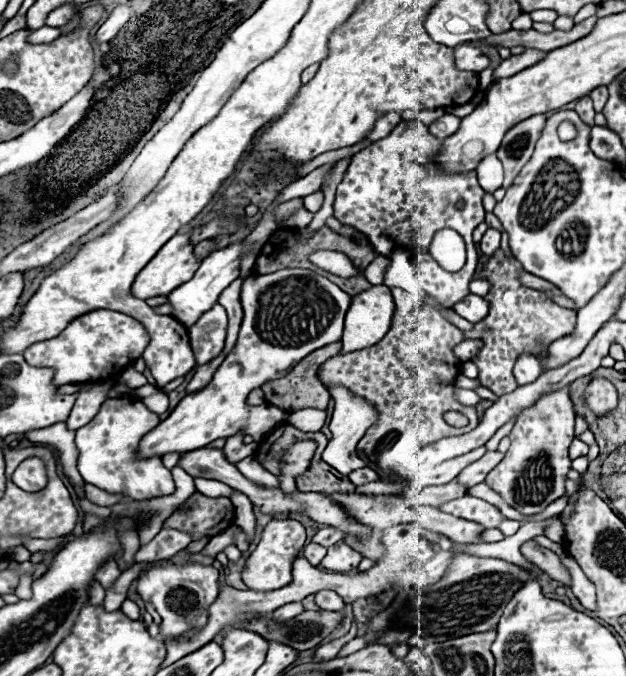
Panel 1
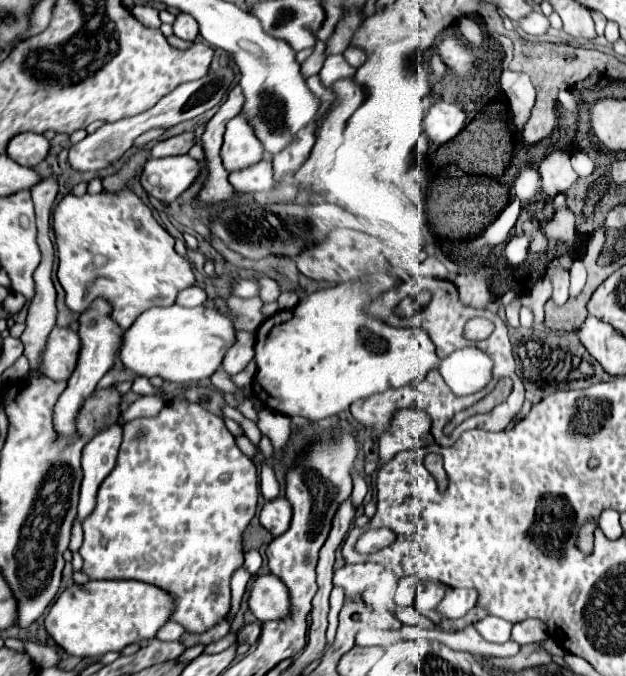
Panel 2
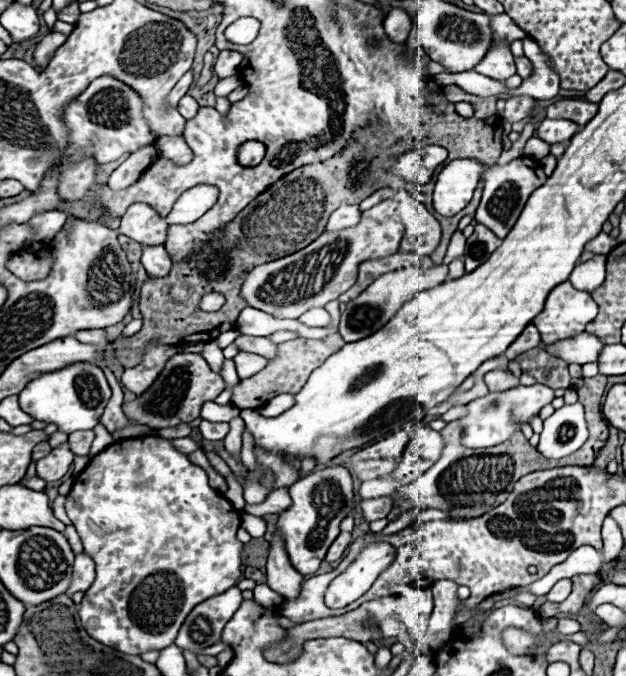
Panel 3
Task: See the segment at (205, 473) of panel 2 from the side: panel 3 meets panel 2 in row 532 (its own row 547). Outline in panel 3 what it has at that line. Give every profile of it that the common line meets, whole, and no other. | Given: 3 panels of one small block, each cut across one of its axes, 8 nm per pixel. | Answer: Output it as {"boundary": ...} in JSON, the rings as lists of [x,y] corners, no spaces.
{"boundary":[[[150,436],[150,438],[136,438],[136,440],[122,440],[116,442],[112,446],[108,446],[104,452],[96,454],[90,464],[84,468],[84,472],[78,476],[76,484],[72,486],[72,492],[66,496],[66,512],[70,516],[70,520],[74,522],[74,528],[78,530],[82,544],[84,544],[84,554],[88,554],[94,562],[96,562],[96,580],[94,584],[86,590],[84,600],[80,604],[80,620],[82,626],[86,628],[86,632],[106,644],[112,646],[120,652],[134,652],[134,654],[144,654],[148,650],[162,650],[166,646],[170,646],[184,622],[184,618],[188,616],[188,612],[200,604],[202,600],[208,600],[210,596],[218,596],[220,592],[224,592],[226,588],[236,586],[238,578],[242,576],[242,560],[240,560],[240,552],[242,552],[242,544],[236,540],[236,530],[240,528],[240,512],[234,510],[234,506],[222,498],[218,492],[214,492],[208,484],[208,476],[200,466],[194,466],[186,454],[174,450],[170,446],[170,440],[164,440],[160,436]]]}

